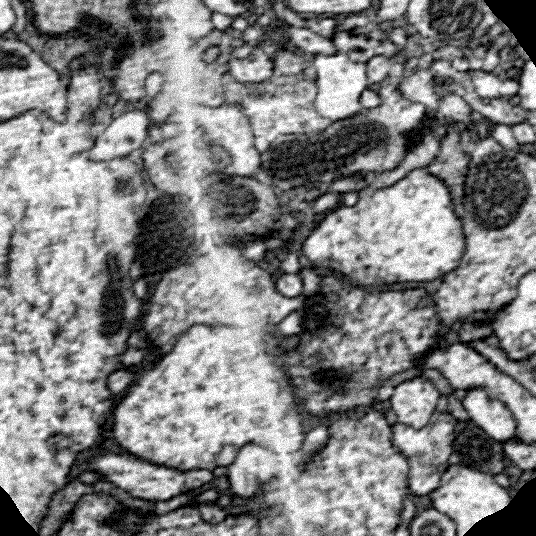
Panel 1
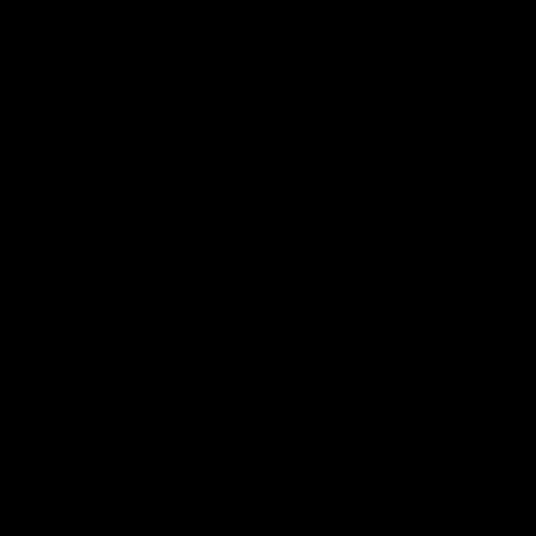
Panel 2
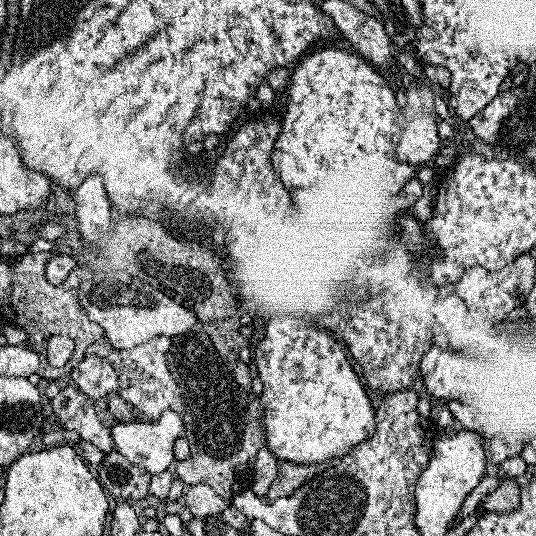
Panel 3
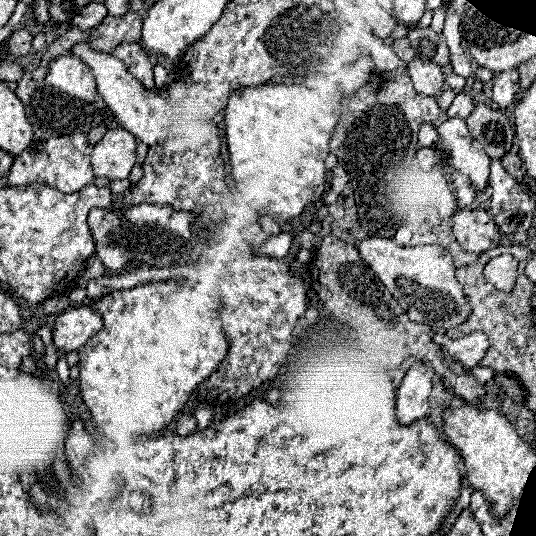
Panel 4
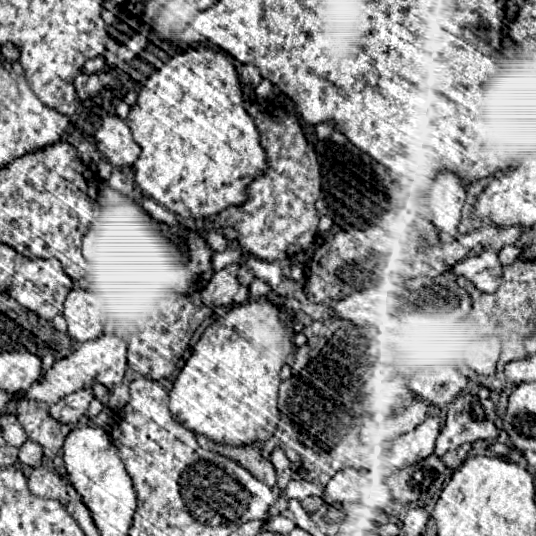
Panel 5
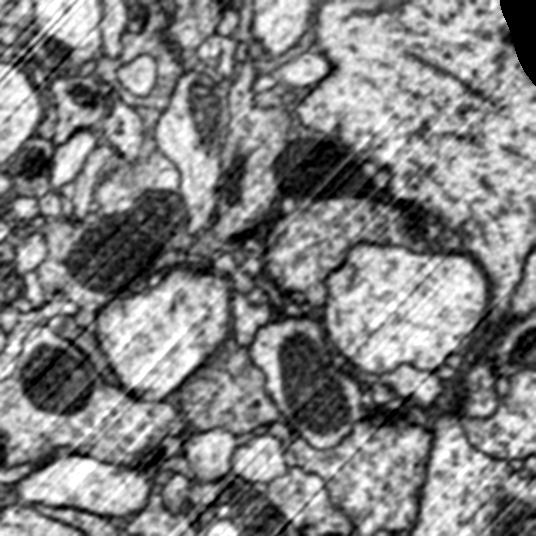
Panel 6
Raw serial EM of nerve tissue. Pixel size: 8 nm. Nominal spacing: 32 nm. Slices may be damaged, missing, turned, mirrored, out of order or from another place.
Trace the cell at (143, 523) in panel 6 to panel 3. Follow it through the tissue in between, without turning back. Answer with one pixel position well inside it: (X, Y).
(508, 444)

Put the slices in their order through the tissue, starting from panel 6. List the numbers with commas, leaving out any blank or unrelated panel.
6, 5, 4, 3, 1

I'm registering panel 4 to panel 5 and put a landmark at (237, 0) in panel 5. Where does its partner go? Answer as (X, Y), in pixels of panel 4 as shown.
(144, 487)

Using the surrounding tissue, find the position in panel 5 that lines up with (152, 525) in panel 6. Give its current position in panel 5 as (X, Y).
(50, 435)

